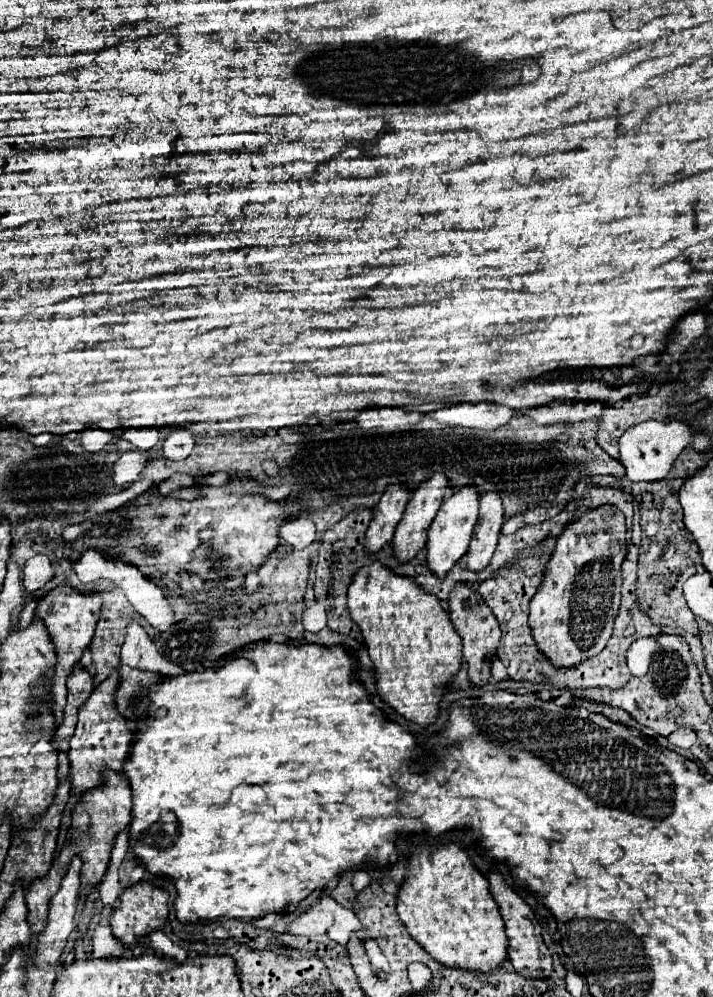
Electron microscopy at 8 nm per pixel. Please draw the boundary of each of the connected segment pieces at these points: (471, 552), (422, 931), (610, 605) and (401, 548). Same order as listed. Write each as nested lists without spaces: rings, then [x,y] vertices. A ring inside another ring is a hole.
[[[484,493],[480,497],[480,517],[474,527],[474,535],[468,549],[468,563],[470,571],[482,571],[496,549],[500,529],[504,523],[504,509],[502,499],[498,493]]]
[[[462,843],[414,845],[408,873],[396,895],[396,909],[414,941],[438,963],[458,969],[490,971],[508,955],[508,937],[498,905],[488,891],[488,879],[466,855]]]
[[[602,505],[590,513],[582,513],[558,537],[542,585],[530,601],[528,623],[538,649],[554,667],[578,667],[606,647],[620,605],[620,567],[624,555],[624,515],[614,505]]]
[[[436,473],[412,493],[412,499],[408,501],[404,517],[398,523],[392,539],[392,551],[400,563],[412,561],[426,545],[426,531],[434,521],[446,491],[448,479]]]

